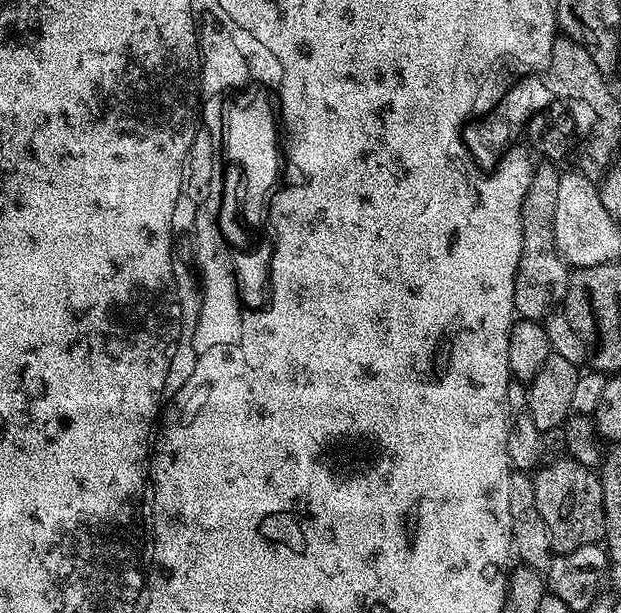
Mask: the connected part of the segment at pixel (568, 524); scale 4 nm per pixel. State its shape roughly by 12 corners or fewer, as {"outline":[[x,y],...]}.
{"outline":[[568,457],[533,475],[554,552],[600,544],[598,472]]}

